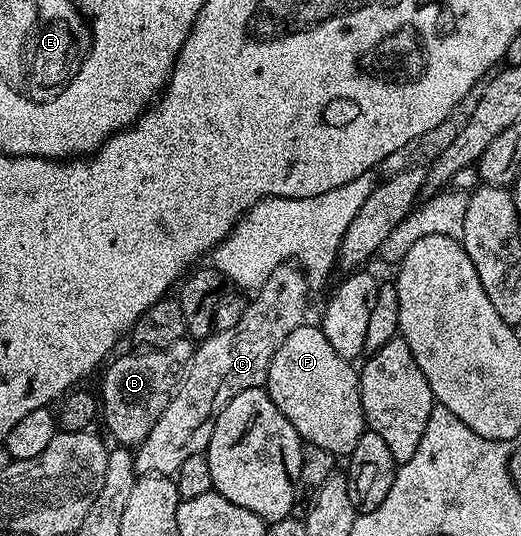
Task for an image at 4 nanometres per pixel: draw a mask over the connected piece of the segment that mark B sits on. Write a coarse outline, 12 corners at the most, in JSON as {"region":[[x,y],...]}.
{"region":[[193,342],[107,362],[98,388],[116,443],[136,447],[166,411]]}

